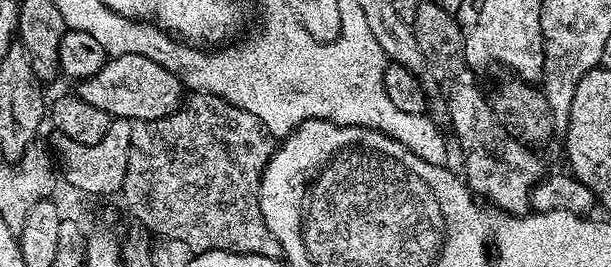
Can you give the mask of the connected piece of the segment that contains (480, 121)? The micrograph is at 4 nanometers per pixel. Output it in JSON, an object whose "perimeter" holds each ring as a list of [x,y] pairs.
{"perimeter":[[[457,83],[447,94],[447,115],[453,118],[453,131],[455,140],[462,146],[466,155],[466,171],[464,180],[469,184],[470,191],[478,200],[484,201],[488,206],[497,208],[507,215],[524,215],[530,210],[529,195],[537,183],[541,182],[547,169],[541,164],[532,146],[523,144],[514,135],[509,135],[507,129],[495,117],[490,100],[481,96],[477,87],[469,83]]]}

